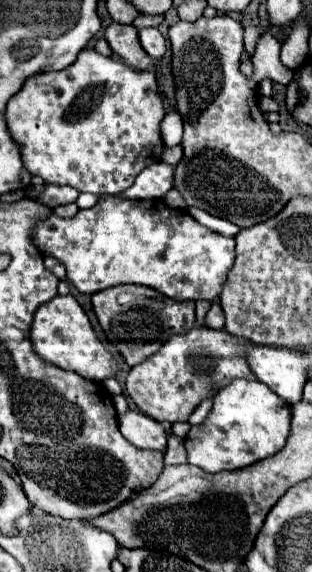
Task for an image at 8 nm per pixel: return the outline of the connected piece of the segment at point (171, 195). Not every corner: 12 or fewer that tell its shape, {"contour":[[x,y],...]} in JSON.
{"contour":[[171,189],[162,200],[170,207],[186,210],[181,193]]}

